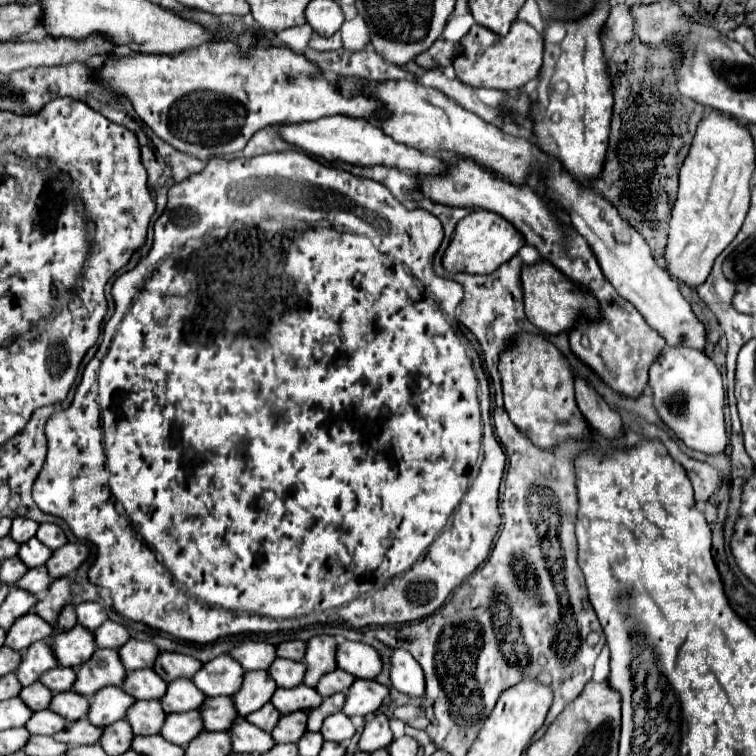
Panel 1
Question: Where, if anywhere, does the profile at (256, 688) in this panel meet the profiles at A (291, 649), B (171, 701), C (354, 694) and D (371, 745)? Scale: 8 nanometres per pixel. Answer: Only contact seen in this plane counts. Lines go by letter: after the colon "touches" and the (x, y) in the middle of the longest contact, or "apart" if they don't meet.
A: apart
B: apart
C: apart
D: apart

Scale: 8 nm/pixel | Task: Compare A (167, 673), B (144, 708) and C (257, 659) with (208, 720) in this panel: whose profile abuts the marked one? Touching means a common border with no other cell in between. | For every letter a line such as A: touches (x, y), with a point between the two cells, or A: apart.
A: apart
B: apart
C: apart

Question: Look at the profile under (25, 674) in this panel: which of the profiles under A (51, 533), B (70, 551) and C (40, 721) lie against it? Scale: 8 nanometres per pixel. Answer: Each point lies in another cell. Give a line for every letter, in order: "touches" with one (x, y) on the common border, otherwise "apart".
A: apart
B: apart
C: apart

